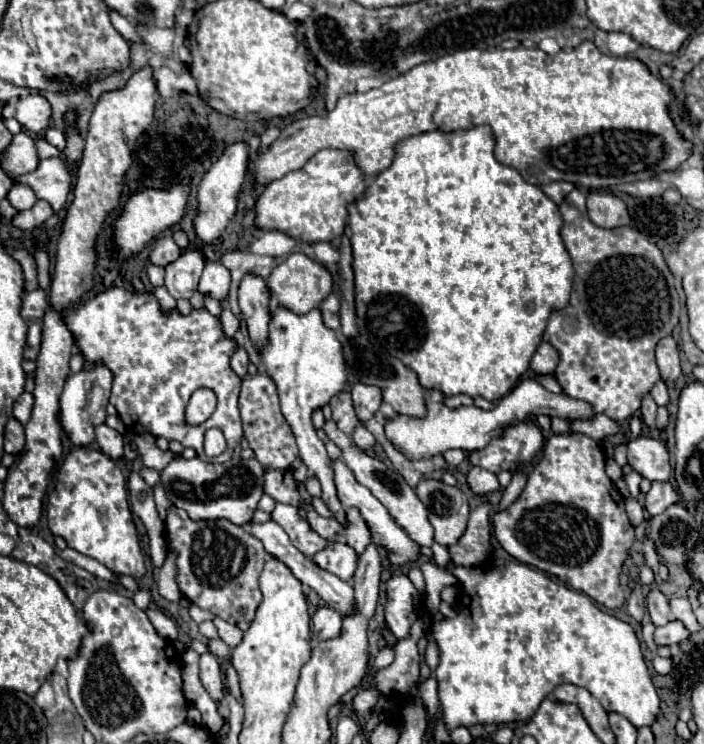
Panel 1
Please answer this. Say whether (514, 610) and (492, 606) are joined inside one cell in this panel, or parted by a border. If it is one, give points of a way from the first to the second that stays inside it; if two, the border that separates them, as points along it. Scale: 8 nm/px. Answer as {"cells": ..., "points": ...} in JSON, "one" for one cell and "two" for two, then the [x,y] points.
{"cells":"one","points":[[504,595]]}

